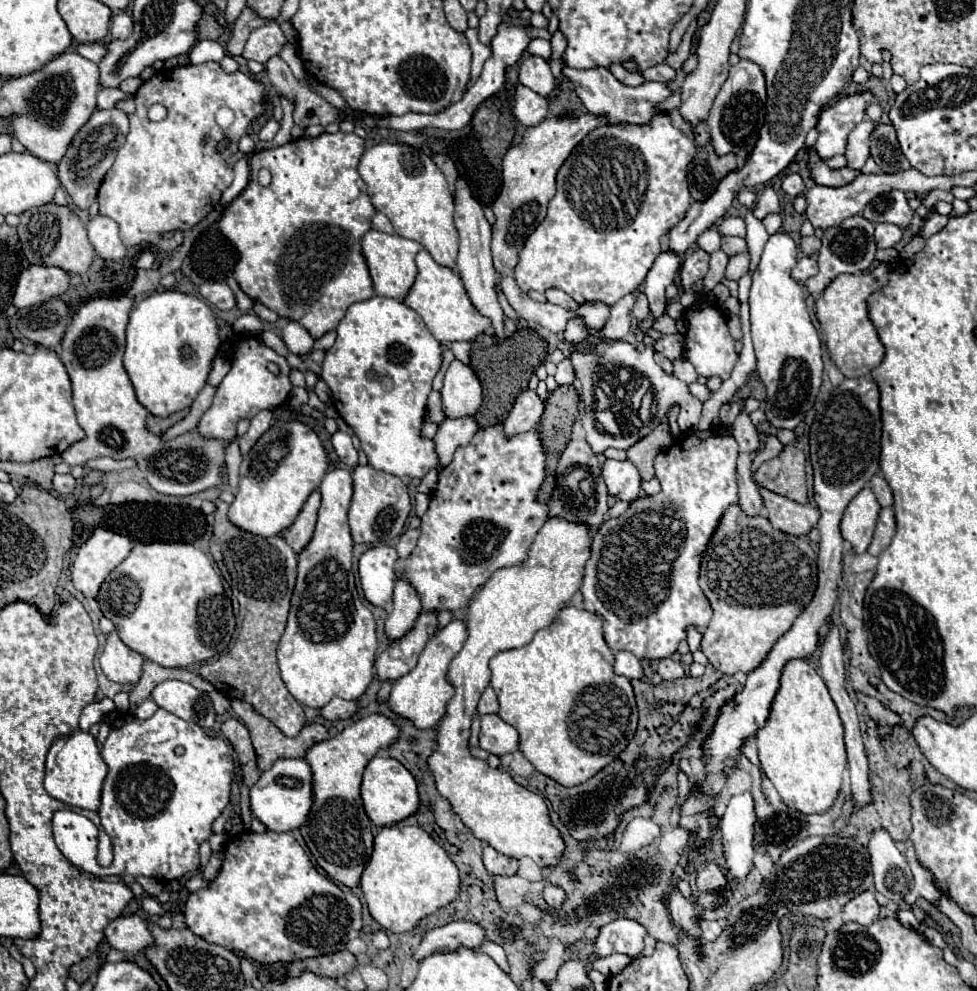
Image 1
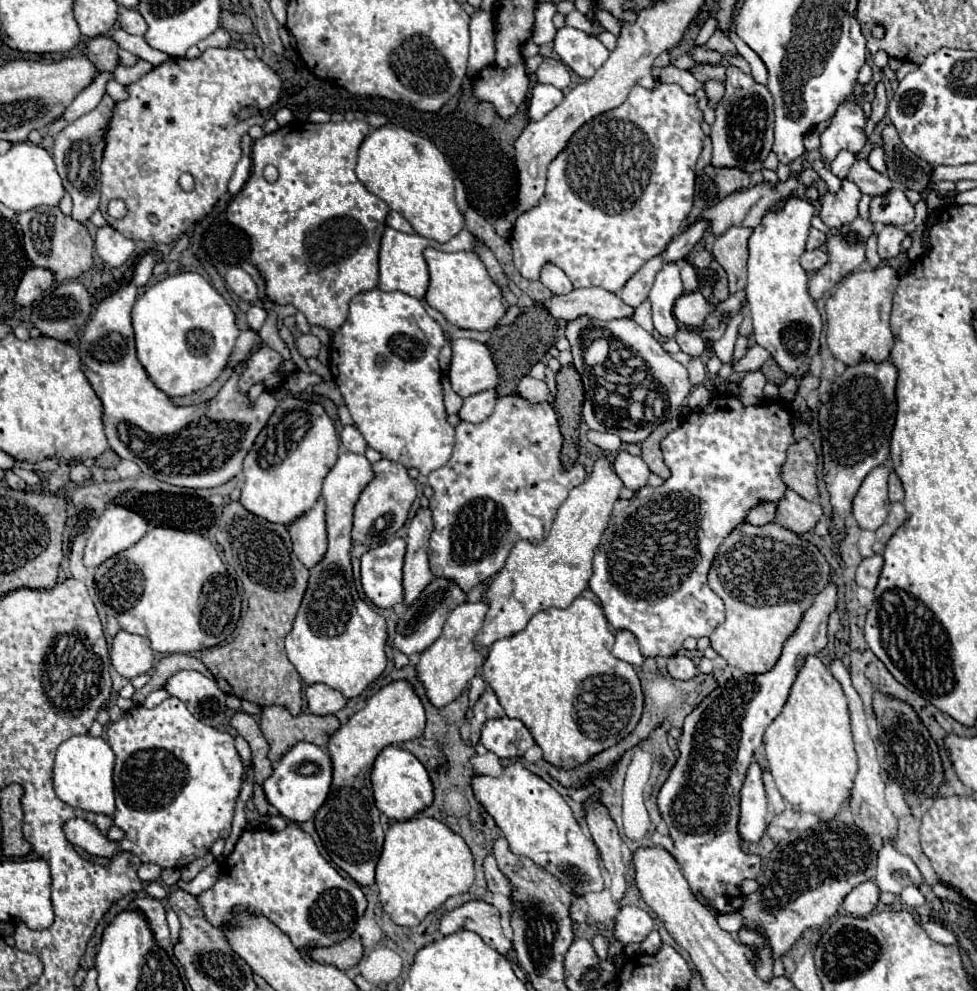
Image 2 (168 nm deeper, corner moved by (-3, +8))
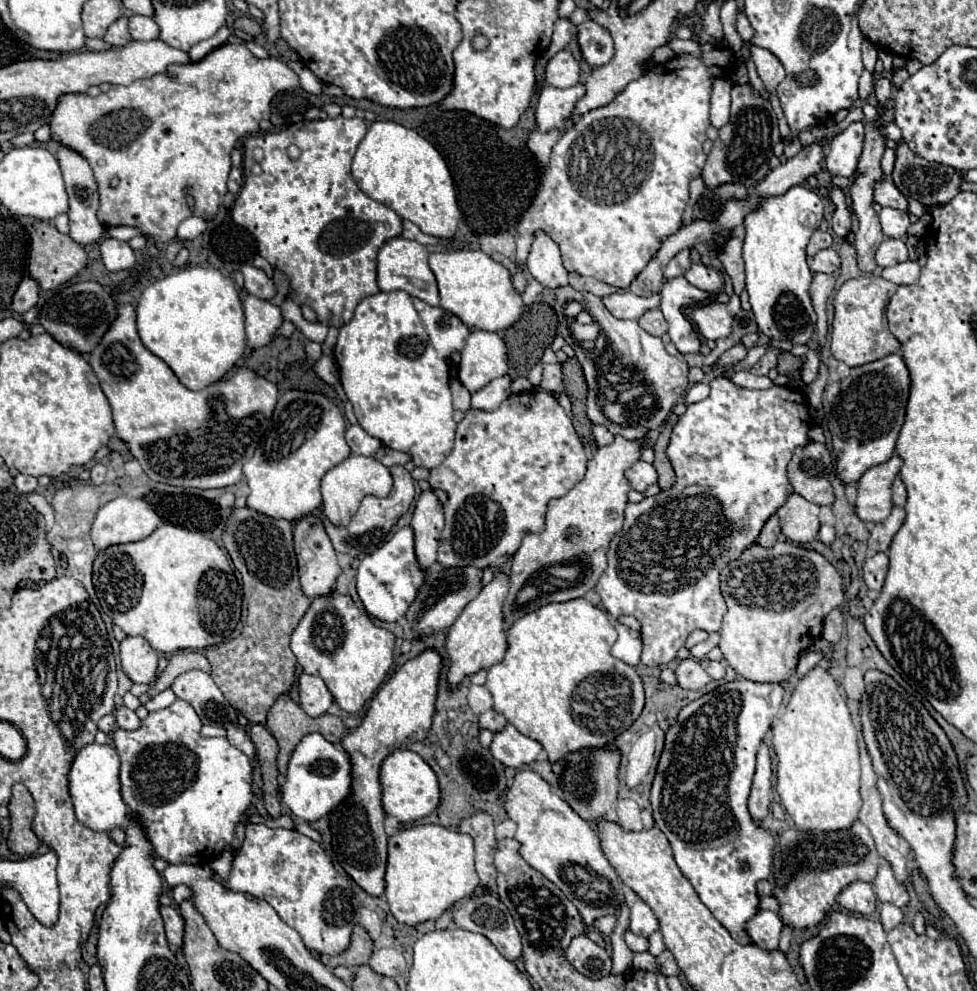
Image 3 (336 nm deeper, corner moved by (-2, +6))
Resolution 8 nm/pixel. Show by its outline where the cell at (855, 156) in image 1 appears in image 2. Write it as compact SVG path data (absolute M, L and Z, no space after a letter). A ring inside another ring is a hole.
M879 82L877 84L877 94L875 94L875 100L873 100L873 110L871 110L871 116L867 118L867 124L865 124L865 134L871 136L873 130L877 128L877 124L881 122L881 118L885 116L887 112L887 94L885 94L885 84Z

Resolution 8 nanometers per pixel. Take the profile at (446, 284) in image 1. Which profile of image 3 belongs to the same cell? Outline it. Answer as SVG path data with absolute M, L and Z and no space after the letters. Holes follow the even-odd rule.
M478 248L446 250L430 254L430 268L438 280L440 306L456 314L468 328L500 332L510 328L522 316L524 304L520 292L514 290L508 268L492 260Z

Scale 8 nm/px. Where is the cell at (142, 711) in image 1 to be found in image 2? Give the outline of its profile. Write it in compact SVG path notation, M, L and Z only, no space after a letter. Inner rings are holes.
M161 688L161 690L155 690L155 692L151 692L147 698L145 698L145 702L143 702L143 706L145 708L155 708L157 704L161 704L165 698L169 698L169 694Z

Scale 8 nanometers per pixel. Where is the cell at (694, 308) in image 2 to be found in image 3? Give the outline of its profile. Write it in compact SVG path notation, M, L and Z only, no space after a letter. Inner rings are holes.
M732 294L730 304L708 302L704 306L688 308L686 314L696 324L698 332L704 338L720 340L732 332L732 320L734 320L738 310L740 310L740 298L736 294Z

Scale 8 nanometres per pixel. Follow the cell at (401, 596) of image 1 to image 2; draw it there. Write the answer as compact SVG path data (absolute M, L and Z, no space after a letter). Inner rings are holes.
M421 508L407 530L407 552L403 564L403 596L407 606L411 606L419 598L419 592L423 592L423 588L433 580L427 558L427 544L431 532L431 510Z

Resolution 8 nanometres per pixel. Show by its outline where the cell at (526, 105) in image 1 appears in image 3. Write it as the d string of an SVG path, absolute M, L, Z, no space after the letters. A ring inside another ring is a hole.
M584 84L560 90L554 86L544 86L536 106L536 124L540 132L558 130L564 132L574 122L574 106L578 98L586 94Z

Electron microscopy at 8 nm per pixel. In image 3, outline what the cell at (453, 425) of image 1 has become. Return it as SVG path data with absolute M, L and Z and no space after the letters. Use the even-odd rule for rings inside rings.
M508 374L492 380L488 386L484 386L482 390L472 394L472 408L484 410L484 412L496 410L512 394L510 384L512 384L512 378Z

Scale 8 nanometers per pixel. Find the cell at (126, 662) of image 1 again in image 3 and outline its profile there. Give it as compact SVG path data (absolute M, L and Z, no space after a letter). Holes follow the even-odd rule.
M128 636L120 642L122 670L132 682L154 682L158 670L158 652L142 636Z

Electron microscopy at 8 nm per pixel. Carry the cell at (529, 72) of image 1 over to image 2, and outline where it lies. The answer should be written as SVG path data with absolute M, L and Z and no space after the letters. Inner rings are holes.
M545 58L545 60L539 64L535 76L537 76L537 82L541 82L541 84L551 84L551 86L555 86L555 88L559 88L559 90L565 90L565 88L571 84L567 66L565 66L563 62L559 62L559 60L553 60L553 58Z

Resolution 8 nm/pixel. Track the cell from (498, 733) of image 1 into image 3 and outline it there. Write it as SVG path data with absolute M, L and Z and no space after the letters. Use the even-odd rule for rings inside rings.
M510 724L502 732L494 734L494 742L490 746L492 756L510 768L522 768L532 764L540 750L542 746L536 740L520 734Z

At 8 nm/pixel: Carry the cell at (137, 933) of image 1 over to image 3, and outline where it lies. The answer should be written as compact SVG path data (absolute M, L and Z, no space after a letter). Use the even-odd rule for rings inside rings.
M162 906L160 912L164 918L168 942L182 946L182 942L184 942L184 918L182 918L182 914L178 912L176 906Z

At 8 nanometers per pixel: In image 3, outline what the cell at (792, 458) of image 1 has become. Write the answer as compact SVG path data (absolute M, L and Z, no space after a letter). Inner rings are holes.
M820 442L796 448L788 464L788 480L794 492L820 506L832 506L834 502L834 490L830 484L832 472L834 460L828 448Z

